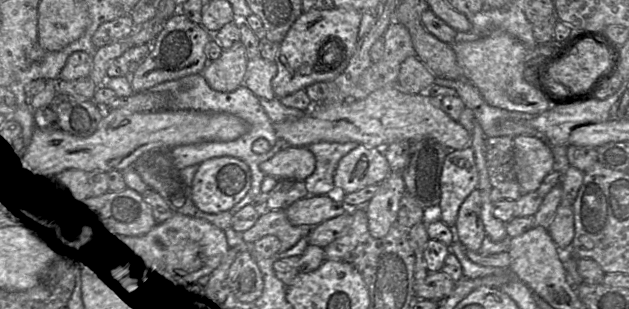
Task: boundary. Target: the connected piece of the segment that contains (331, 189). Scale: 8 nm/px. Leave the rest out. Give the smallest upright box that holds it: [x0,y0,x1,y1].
[305,142,357,195]

